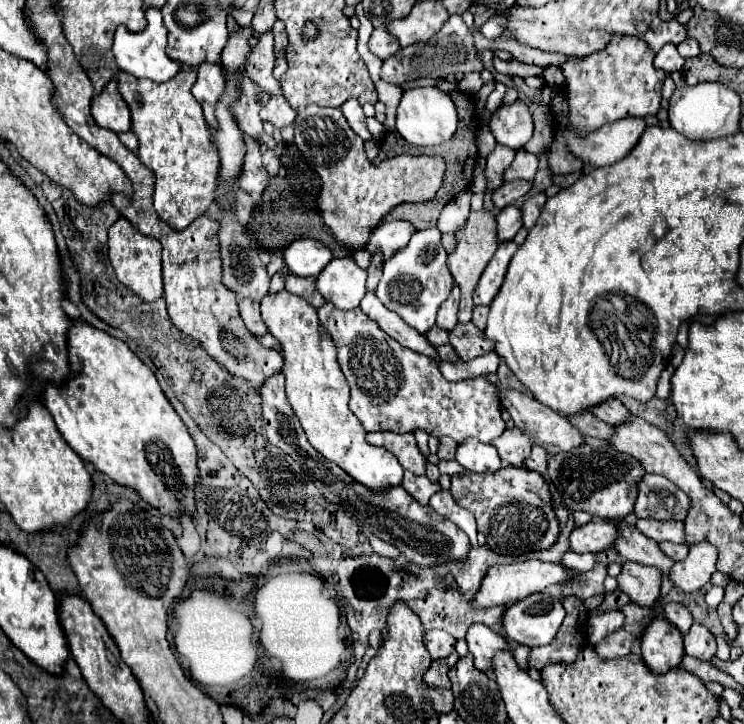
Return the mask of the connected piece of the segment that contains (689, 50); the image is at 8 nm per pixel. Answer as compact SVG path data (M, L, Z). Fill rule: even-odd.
M685 39L683 43L679 43L677 45L677 49L679 49L679 53L681 53L681 57L695 57L695 55L699 55L701 51L699 51L699 45L697 45L697 41L695 39Z

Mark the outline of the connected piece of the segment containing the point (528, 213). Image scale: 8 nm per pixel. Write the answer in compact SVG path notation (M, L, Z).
M545 193L533 195L533 197L529 197L529 199L525 201L525 205L521 207L525 229L531 229L531 227L537 223L537 219L539 219L539 215L541 215L541 209L543 209L545 201L547 201L547 195L545 195Z

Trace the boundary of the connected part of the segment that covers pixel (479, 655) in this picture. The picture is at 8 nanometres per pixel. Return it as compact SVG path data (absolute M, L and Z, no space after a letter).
M471 625L469 631L467 631L467 637L465 637L467 645L469 645L469 651L473 653L475 657L475 667L479 671L491 671L491 657L497 649L507 649L507 643L501 635L493 633L487 625Z

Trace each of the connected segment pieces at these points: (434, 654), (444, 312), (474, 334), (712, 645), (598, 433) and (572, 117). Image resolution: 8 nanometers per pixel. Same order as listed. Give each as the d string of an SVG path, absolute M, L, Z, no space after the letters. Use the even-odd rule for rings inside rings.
M427 631L425 647L431 653L431 659L445 659L449 653L455 651L455 639L445 631Z
M455 285L449 299L441 305L441 309L437 313L437 325L441 329L451 331L457 325L457 313L459 313L459 287Z
M459 323L451 333L451 345L463 361L471 361L493 351L493 343L485 339L485 333L473 323Z
M693 623L689 633L685 635L685 653L701 661L711 661L711 657L715 655L715 649L717 649L715 637L703 625Z
M591 411L589 413L577 413L577 417L567 417L569 421L573 421L573 425L577 429L581 429L583 435L591 435L597 439L609 439L613 433L613 427L599 421Z
M615 35L605 51L565 63L561 71L567 77L565 97L569 101L569 121L573 127L585 133L625 117L657 115L665 73L653 67L653 57L655 53L645 41Z

